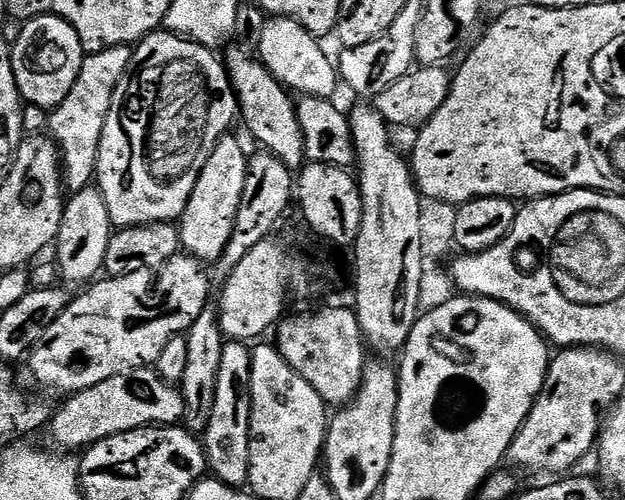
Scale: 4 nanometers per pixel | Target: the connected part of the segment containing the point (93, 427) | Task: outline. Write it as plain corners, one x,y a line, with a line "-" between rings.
133,367
116,373
81,393
73,393
50,421
52,437
68,451
83,450
110,435
148,426
176,425
184,417
184,395
173,382
166,381
152,367

